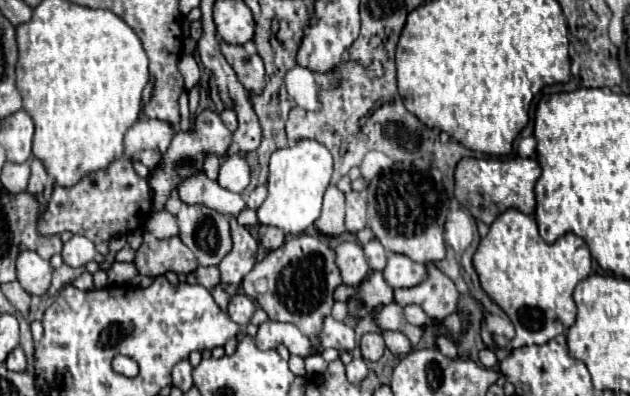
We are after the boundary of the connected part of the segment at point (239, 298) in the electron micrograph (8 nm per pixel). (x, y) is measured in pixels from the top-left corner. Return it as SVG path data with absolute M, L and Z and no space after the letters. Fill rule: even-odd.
M246 294L232 296L232 300L228 304L228 316L240 326L246 326L250 322L254 310L256 310L256 306L254 306L252 298L248 298Z

